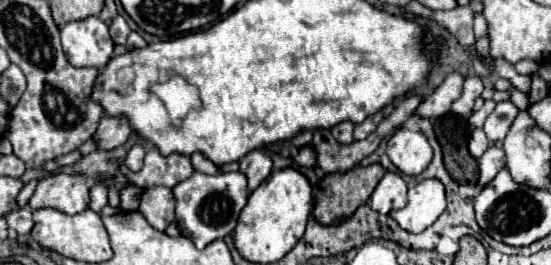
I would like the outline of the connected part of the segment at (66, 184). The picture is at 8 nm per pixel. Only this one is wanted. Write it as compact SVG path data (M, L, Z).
M57 173L47 179L41 179L35 187L33 197L29 199L31 209L51 207L67 215L85 211L89 205L89 187L83 175L65 175Z

